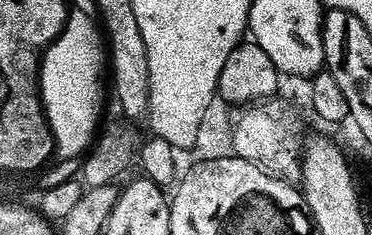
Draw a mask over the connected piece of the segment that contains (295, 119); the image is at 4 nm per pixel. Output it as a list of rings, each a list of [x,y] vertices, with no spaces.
[[[274,96],[261,104],[247,107],[240,118],[236,128],[236,154],[237,157],[248,159],[257,166],[263,167],[269,174],[273,174],[292,185],[303,181],[301,164],[303,162],[303,148],[306,141],[306,124],[301,112],[288,100]]]

